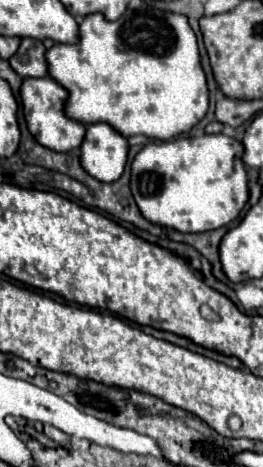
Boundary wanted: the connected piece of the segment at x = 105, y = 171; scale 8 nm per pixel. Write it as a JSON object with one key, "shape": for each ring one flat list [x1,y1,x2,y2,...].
{"shape":[[90,124,80,146,82,168,100,182,114,182,122,176,128,156,126,138,108,124]]}

